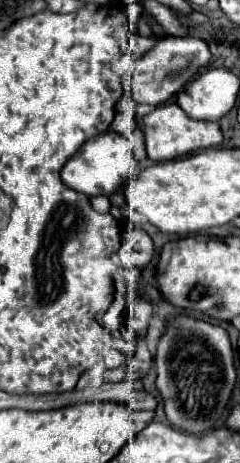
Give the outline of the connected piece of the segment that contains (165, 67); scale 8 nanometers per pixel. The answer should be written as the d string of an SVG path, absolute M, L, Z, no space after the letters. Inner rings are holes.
M165 37L153 49L149 49L139 61L135 61L135 75L131 81L133 99L137 103L163 105L193 77L201 75L211 61L211 47L197 37Z

